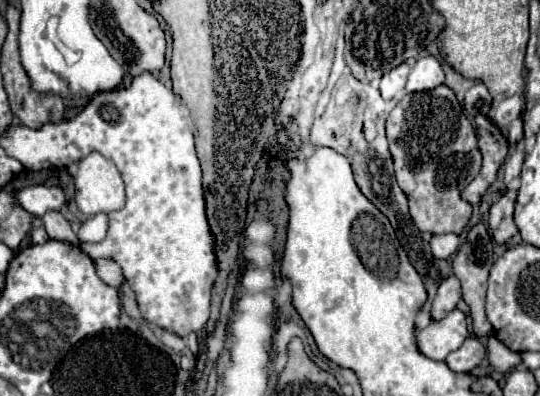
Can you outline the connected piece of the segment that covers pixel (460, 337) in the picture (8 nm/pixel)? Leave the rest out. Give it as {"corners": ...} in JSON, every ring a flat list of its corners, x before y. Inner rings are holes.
{"corners":[[429,293,427,294,428,299,415,320,415,329,421,330,417,333,417,345,419,351,429,359,445,361,445,357,451,351,459,349,467,339,469,335,467,317,461,309,453,309,443,319,431,321,430,310,433,299,429,301],[430,321,431,325,429,325]]}

